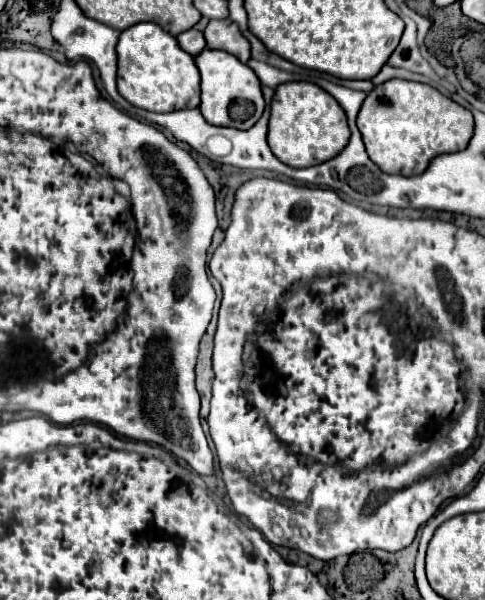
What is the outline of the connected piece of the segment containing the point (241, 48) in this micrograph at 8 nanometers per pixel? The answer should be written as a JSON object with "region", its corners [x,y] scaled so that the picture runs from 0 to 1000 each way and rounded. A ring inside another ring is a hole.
{"region":[[[472,30],[431,33],[419,57],[423,57],[423,70],[431,80],[464,83],[464,87],[480,90],[485,97],[493,97],[497,103],[509,103],[518,97],[509,63],[489,50],[489,43]]]}

